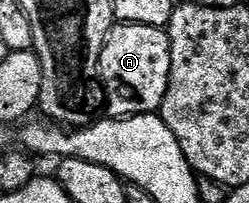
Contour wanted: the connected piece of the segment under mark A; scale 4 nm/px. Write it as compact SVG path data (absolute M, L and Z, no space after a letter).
M117 23L101 54L101 81L107 107L114 116L152 115L160 112L171 77L171 45L168 30L151 25Z

